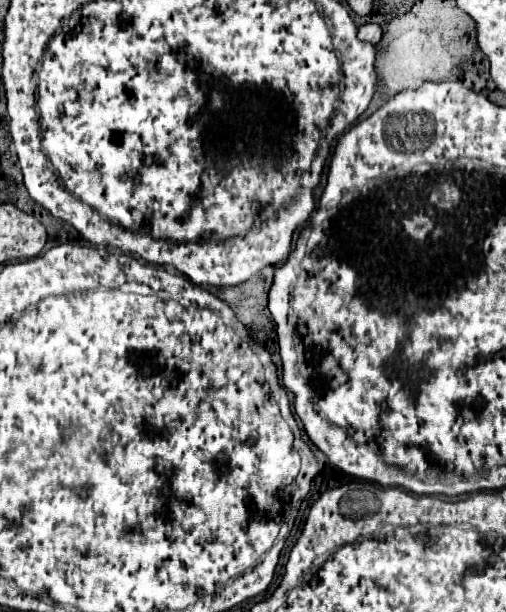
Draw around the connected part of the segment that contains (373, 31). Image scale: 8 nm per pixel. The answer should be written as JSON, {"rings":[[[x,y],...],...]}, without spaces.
{"rings":[[[364,24],[364,26],[360,26],[358,36],[360,36],[360,40],[366,40],[370,44],[378,44],[382,38],[382,28],[378,24]]]}

